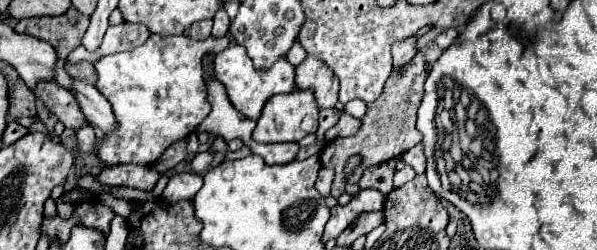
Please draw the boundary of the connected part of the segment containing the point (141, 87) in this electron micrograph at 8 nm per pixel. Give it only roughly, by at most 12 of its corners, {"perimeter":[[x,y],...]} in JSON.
{"perimeter":[[152,35],[96,61],[118,129],[96,155],[146,165],[210,113],[200,57],[227,37]]}

